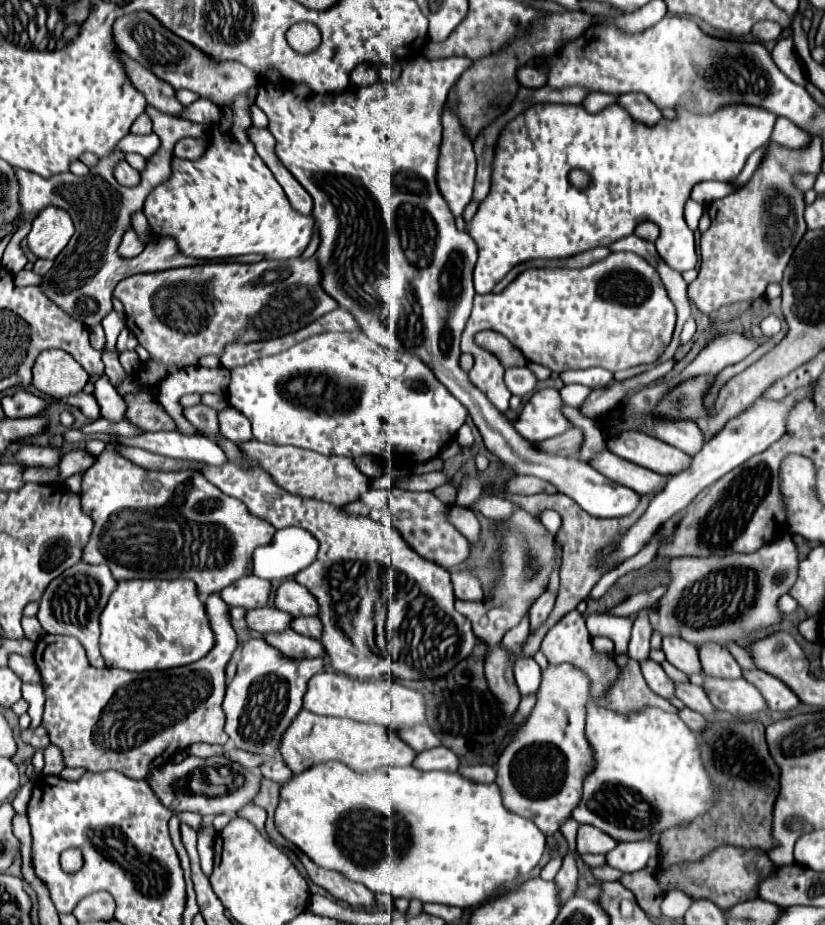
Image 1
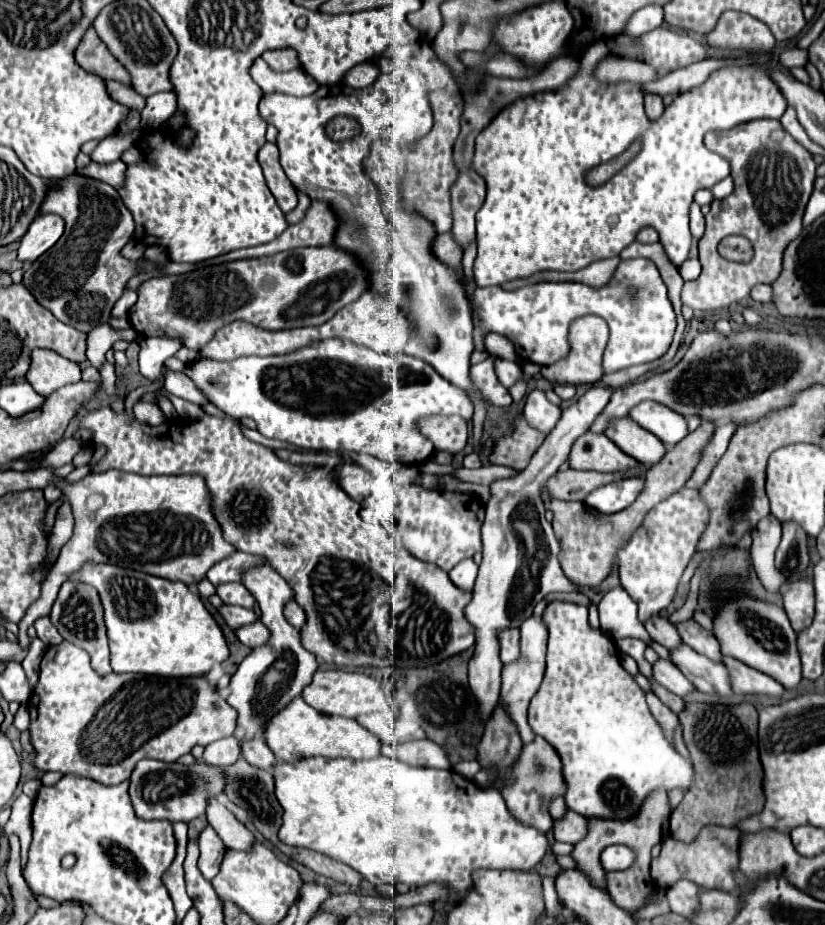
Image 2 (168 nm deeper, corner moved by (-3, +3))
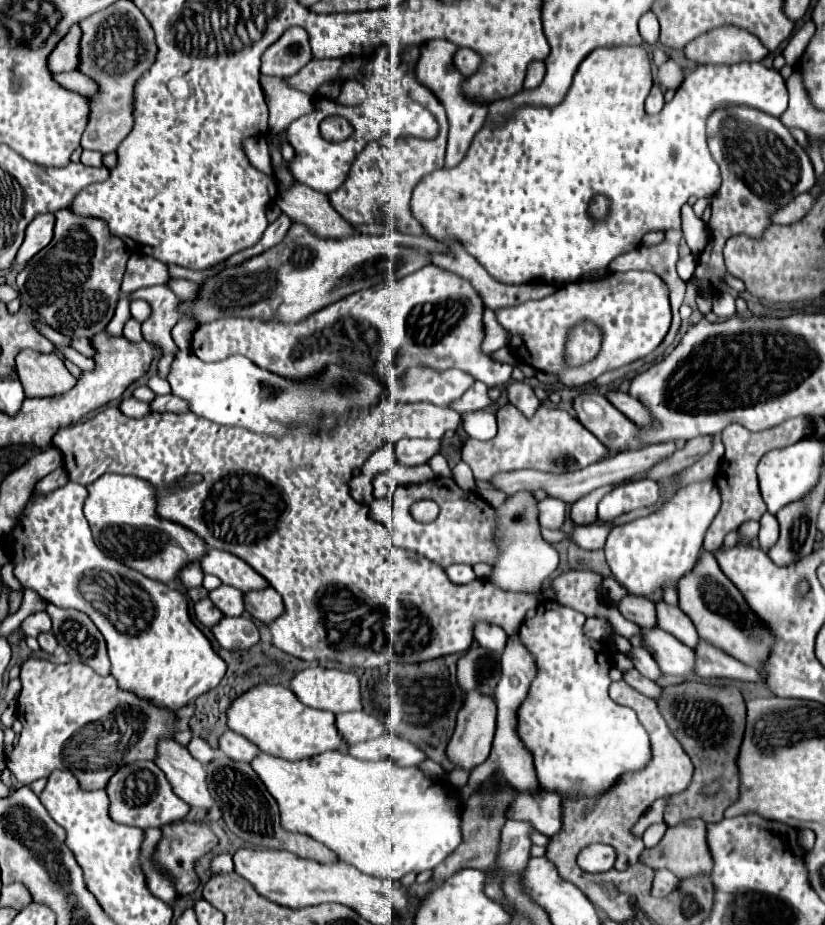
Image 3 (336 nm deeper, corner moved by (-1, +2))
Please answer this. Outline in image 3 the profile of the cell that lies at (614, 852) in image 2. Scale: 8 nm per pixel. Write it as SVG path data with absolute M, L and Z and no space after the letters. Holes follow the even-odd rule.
M590 845L578 855L578 865L588 873L604 873L616 863L616 851L610 845Z

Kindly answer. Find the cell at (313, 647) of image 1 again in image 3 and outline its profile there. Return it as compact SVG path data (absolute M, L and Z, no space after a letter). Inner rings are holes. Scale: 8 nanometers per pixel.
M224 617L218 625L212 627L214 637L224 649L250 649L260 641L258 627L246 617Z

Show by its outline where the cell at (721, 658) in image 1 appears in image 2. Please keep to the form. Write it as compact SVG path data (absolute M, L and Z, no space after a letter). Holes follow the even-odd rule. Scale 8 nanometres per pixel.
M686 620L686 622L676 622L674 626L676 626L676 630L678 630L678 634L680 634L684 644L694 648L698 654L708 656L710 660L720 662L722 652L720 652L718 640L710 632L706 632L698 622Z

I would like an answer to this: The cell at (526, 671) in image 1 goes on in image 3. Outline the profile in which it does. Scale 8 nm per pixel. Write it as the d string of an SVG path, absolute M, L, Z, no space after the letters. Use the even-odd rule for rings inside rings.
M478 625L476 629L476 635L474 639L484 647L484 649L490 649L490 651L496 651L496 653L504 653L506 649L506 643L508 643L508 635L502 627L496 627L496 625Z

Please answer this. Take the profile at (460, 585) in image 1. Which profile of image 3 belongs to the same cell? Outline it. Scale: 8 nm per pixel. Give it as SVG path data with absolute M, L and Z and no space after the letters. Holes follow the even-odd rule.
M450 565L446 569L446 575L456 585L466 585L466 583L472 583L476 579L476 575L474 575L470 565Z

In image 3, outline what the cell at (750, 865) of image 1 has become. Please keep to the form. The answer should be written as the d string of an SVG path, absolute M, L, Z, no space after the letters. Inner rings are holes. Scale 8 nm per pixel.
M688 819L682 825L668 827L662 841L654 849L644 849L640 861L652 869L668 869L680 879L688 879L694 875L710 875L714 861L708 847L706 823L702 819Z

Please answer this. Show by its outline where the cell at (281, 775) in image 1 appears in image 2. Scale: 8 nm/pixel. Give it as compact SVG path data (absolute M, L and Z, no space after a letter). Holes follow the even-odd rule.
M256 736L252 740L242 740L242 758L262 770L272 770L276 756L272 754L272 750L266 746L262 736Z

